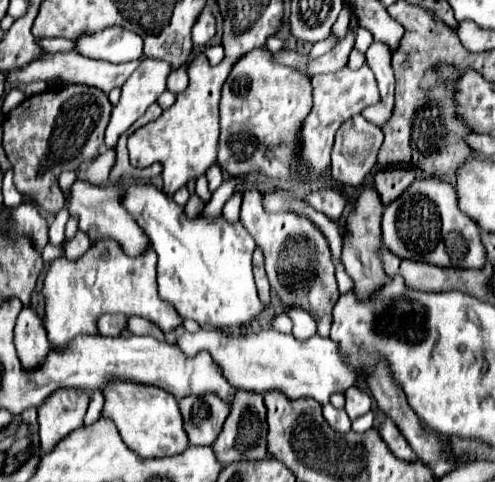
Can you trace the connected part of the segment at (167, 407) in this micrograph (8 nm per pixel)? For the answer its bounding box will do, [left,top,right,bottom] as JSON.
[102,382,188,458]

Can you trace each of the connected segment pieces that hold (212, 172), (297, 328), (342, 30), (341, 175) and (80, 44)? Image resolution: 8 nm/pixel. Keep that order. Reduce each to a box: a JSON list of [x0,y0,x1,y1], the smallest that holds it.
[[206,164,222,192],[284,306,316,340],[332,6,350,40],[332,116,382,186],[74,28,142,64]]

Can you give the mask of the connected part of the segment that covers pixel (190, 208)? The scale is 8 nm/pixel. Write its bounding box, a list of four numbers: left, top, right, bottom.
[184,194,204,216]

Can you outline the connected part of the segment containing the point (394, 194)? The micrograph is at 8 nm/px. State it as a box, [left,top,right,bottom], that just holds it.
[374,168,416,204]

